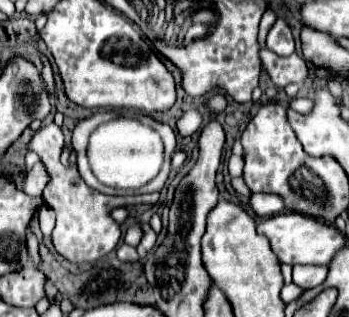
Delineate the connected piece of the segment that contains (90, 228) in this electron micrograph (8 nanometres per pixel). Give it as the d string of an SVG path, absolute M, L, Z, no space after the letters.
M50 123L50 125L42 127L40 131L36 131L28 149L38 153L38 157L44 161L44 165L48 167L48 173L52 177L50 183L46 185L46 189L44 189L44 195L42 195L44 203L50 209L54 209L54 213L56 213L56 227L54 227L54 233L52 233L52 241L54 241L56 251L72 263L94 263L100 257L114 251L122 233L120 233L120 225L110 219L110 215L108 215L110 209L122 207L122 205L128 205L128 203L152 203L150 195L110 197L110 195L102 195L102 193L90 189L82 181L82 177L78 175L76 167L66 169L60 163L60 155L62 155L62 149L64 149L64 135L62 135L62 131L56 123Z

